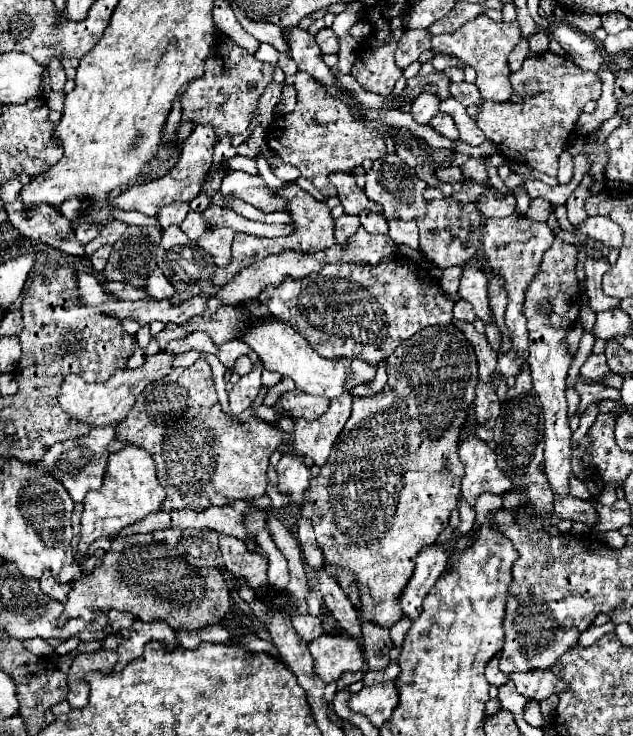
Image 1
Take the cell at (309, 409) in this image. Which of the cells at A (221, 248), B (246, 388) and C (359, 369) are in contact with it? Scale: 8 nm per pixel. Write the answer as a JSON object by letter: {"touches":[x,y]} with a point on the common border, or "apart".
{"A":"apart","B":"apart","C":"apart"}

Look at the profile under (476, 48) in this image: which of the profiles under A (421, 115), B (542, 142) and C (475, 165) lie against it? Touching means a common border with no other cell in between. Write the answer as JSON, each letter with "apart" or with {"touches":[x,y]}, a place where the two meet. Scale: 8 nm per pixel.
{"A":"apart","B":{"touches":[495,100]},"C":"apart"}

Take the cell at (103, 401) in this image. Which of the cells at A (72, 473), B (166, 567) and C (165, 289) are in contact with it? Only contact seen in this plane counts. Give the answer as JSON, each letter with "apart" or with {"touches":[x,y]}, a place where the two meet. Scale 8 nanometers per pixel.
{"A":{"touches":[102,426]},"B":"apart","C":"apart"}

